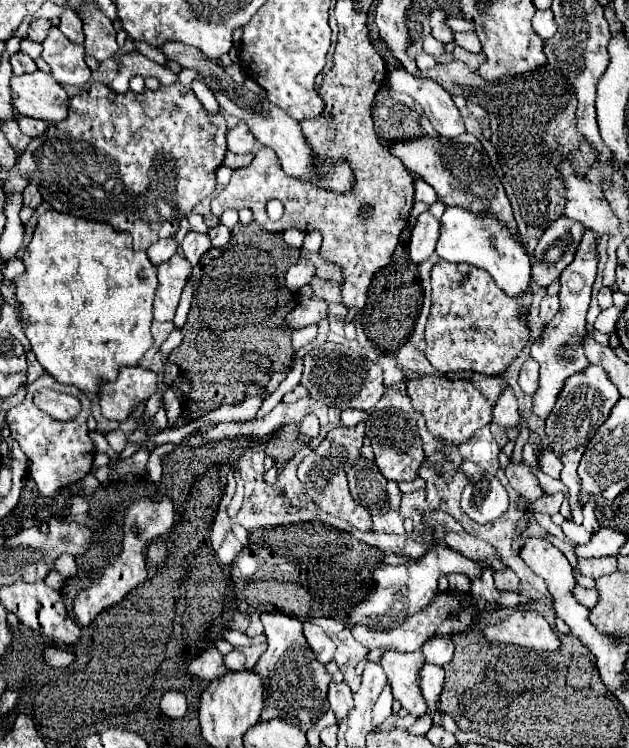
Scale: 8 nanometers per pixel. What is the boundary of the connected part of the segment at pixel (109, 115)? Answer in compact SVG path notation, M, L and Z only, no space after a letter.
M93 82L85 92L81 92L79 96L71 98L69 100L69 114L65 120L57 122L57 124L49 124L47 132L39 138L33 138L29 142L29 146L19 154L19 162L17 162L17 170L23 178L27 178L31 184L35 184L43 196L45 202L51 204L53 210L61 212L61 214L71 214L71 216L81 216L81 218L87 218L87 220L99 220L99 222L105 222L109 226L113 226L117 232L129 232L133 236L133 248L139 252L139 250L147 250L153 242L161 240L161 238L175 238L177 230L179 230L179 222L183 218L187 218L191 214L191 210L207 196L211 196L215 192L215 170L217 166L223 162L223 156L227 152L227 142L225 142L225 132L227 132L227 126L225 126L225 118L221 114L215 114L215 116L209 116L199 100L187 90L183 88L179 82L171 84L171 86L161 86L159 90L145 90L141 94L135 94L135 92L125 92L125 94L119 94L119 92L113 92L111 88L107 88L105 84L99 84L99 82Z

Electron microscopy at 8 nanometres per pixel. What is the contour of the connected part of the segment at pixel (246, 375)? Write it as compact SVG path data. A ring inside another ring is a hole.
M257 222L251 224L237 224L231 230L231 240L227 246L211 248L205 252L199 260L199 264L193 268L193 302L187 316L187 322L183 326L183 342L179 348L175 348L169 354L169 360L177 364L181 370L185 370L191 376L193 390L185 400L185 408L191 412L193 418L201 418L211 410L217 410L223 404L239 404L243 402L247 394L247 384L255 382L259 386L269 382L269 374L255 372L255 368L247 368L239 356L235 356L235 348L239 344L251 344L251 348L259 348L259 352L267 352L275 364L291 364L293 360L293 348L291 348L291 330L283 328L283 320L287 312L293 310L297 296L285 288L285 274L287 270L299 260L299 250L283 244L281 234L267 232L259 228Z

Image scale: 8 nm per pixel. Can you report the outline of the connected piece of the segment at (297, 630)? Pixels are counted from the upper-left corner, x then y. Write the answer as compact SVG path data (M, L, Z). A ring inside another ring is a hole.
M277 612L261 614L261 622L267 634L267 650L253 668L253 672L261 676L265 688L265 708L261 720L265 722L279 718L297 724L303 732L307 732L329 710L327 688L331 682L331 674L311 652L311 646L303 636L303 624L297 618Z

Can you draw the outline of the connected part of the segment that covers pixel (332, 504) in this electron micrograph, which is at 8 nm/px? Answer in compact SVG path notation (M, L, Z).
M359 422L353 428L339 426L339 428L331 430L325 436L325 440L309 456L305 456L301 460L301 464L297 468L297 478L301 480L305 494L315 502L317 508L349 522L351 526L355 526L363 532L371 532L373 530L371 514L363 506L359 506L351 500L349 486L347 486L347 470L351 468L351 464L355 464L361 458L363 436L365 436L365 422Z

